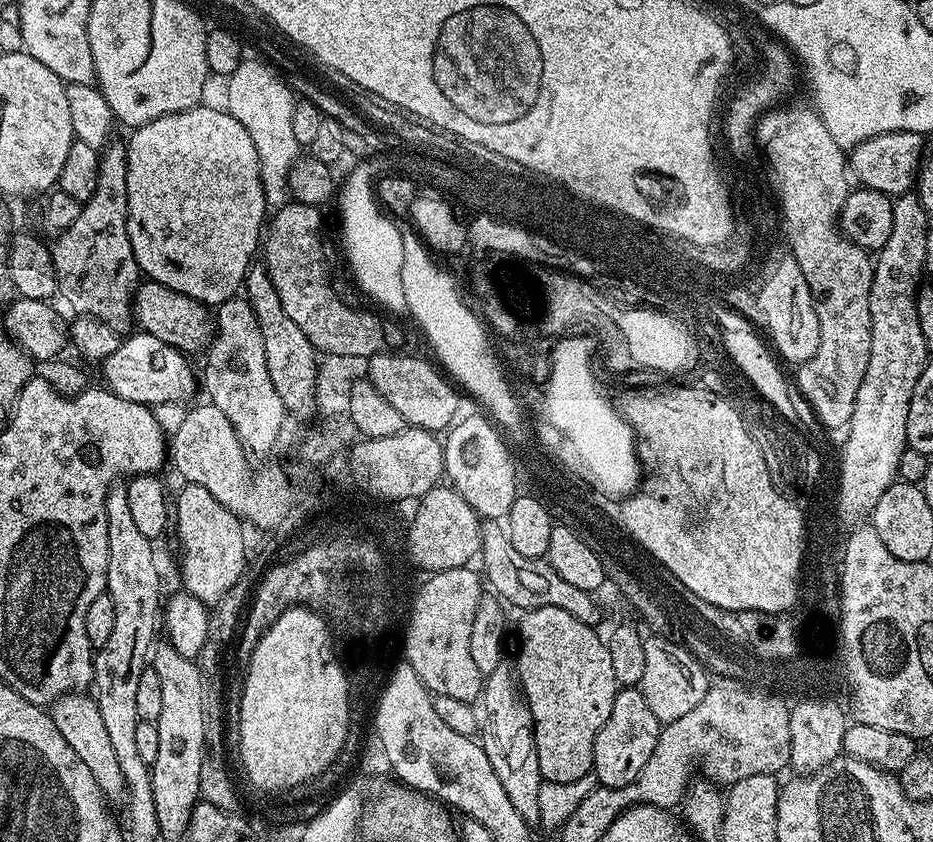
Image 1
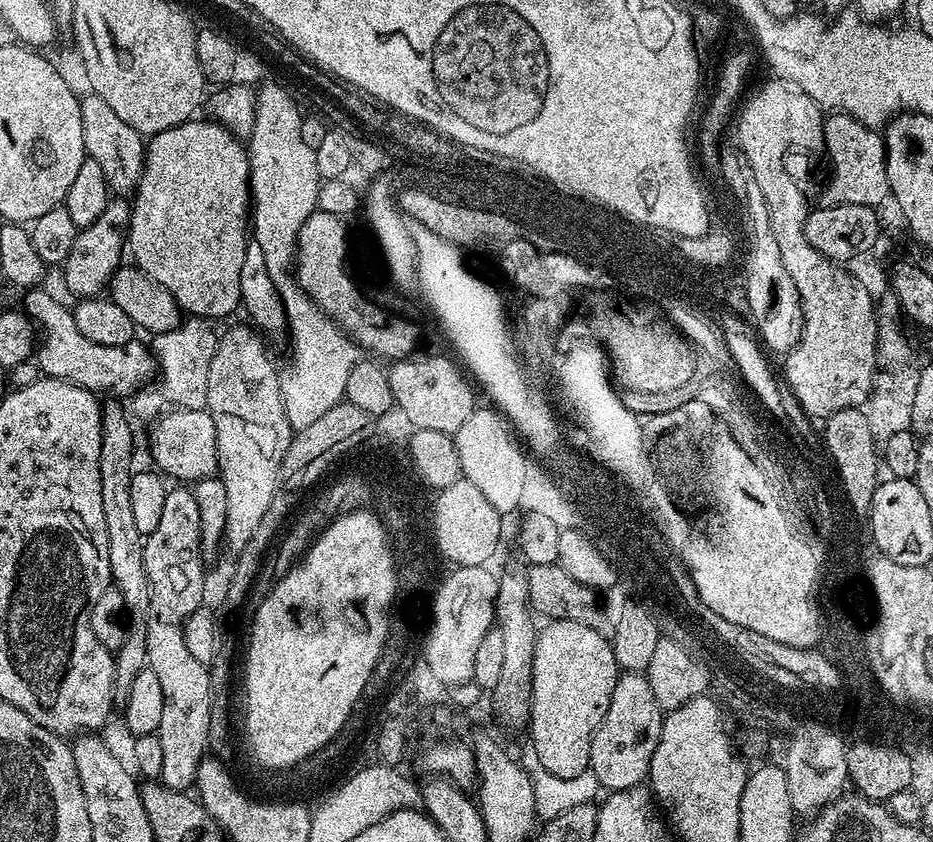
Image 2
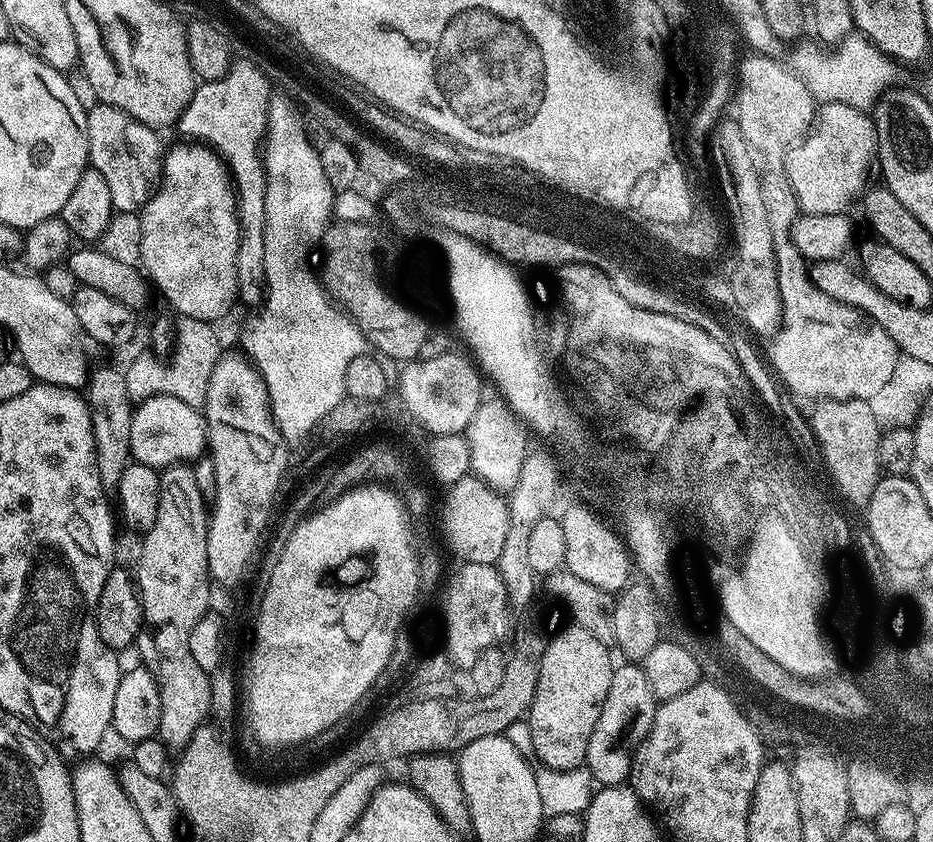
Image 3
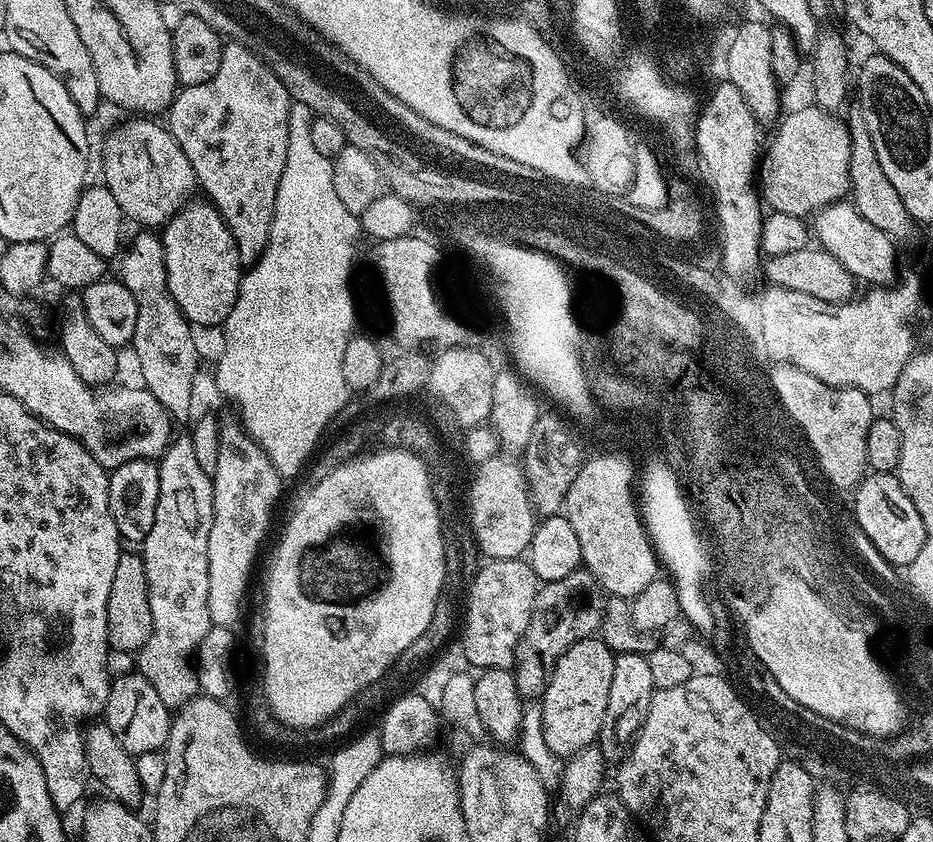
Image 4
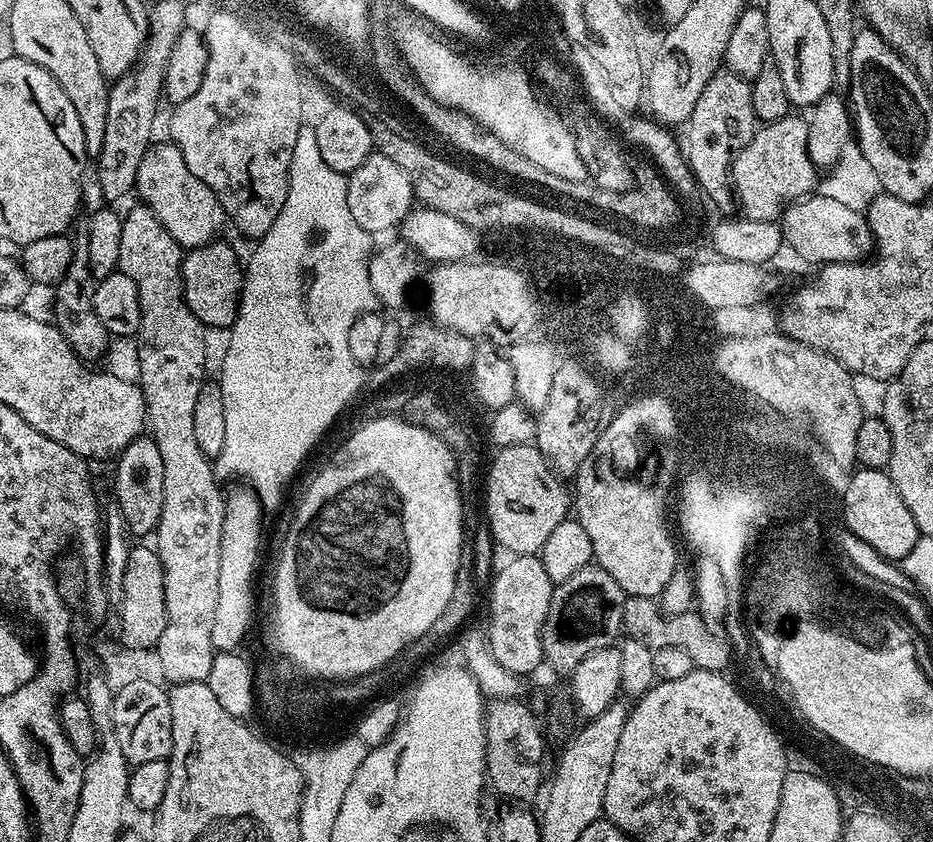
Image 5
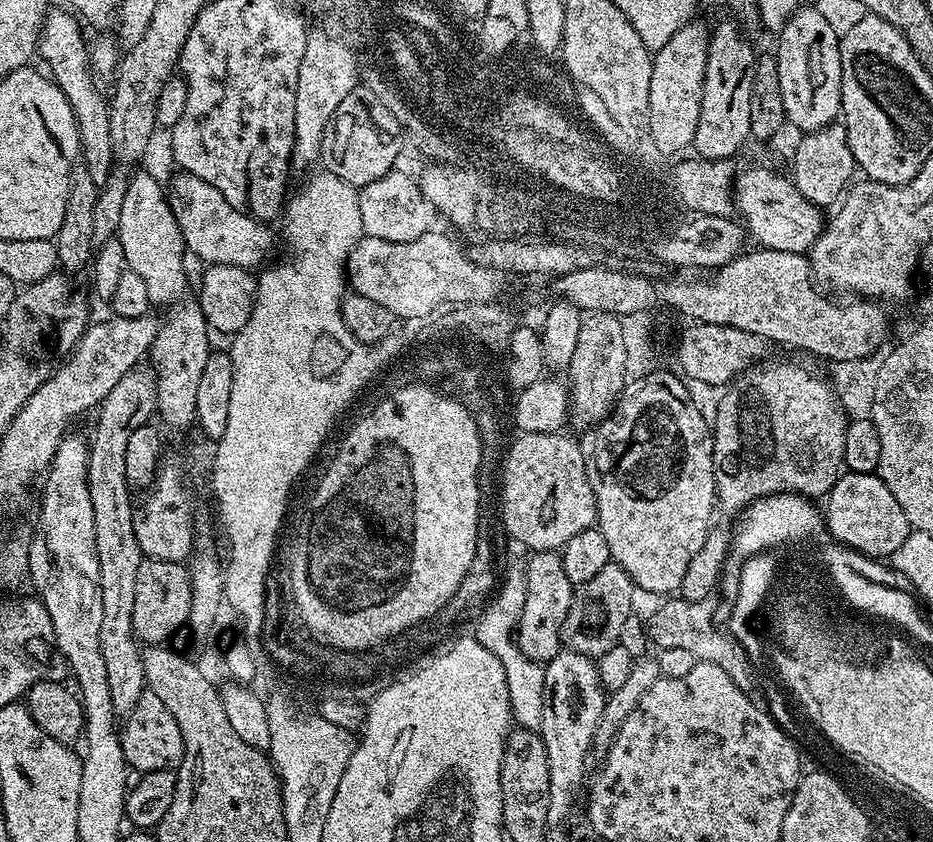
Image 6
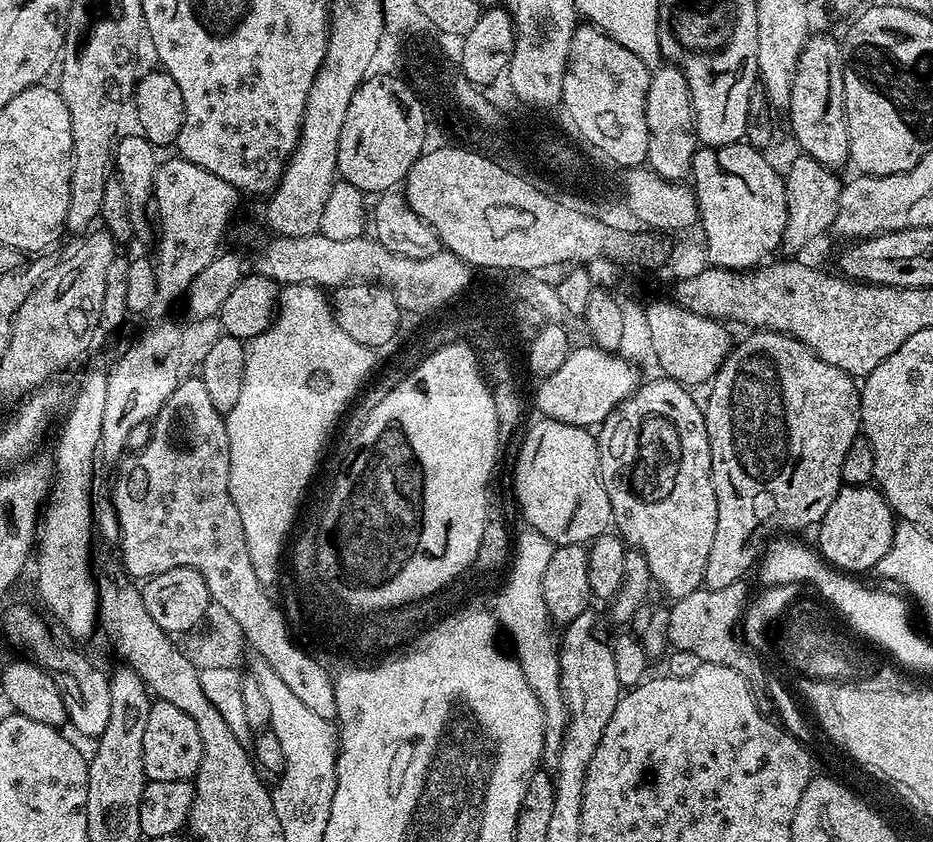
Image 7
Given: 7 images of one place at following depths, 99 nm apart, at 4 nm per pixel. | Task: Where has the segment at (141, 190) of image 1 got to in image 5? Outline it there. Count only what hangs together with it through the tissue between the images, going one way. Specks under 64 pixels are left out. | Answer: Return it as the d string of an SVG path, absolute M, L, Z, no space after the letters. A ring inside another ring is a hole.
M217 238L211 244L203 244L200 248L191 249L183 257L180 273L184 283L184 297L186 306L196 315L209 329L224 328L231 329L232 323L236 320L238 306L240 305L240 287L244 284L244 273L242 271L242 260L236 257L236 252L228 244L223 244L223 239Z

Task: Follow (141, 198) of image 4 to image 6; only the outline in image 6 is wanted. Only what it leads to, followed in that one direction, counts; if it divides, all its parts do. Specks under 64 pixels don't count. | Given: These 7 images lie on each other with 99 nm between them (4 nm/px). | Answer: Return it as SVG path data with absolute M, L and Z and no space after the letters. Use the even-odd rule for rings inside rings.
M183 170L175 174L172 188L170 184L170 199L185 249L204 260L205 265L225 264L249 270L259 269L269 259L272 232L268 228L271 227L234 210L234 206L230 206L230 202L226 202L226 198L222 198L214 186L210 186L210 182L202 182L202 178Z

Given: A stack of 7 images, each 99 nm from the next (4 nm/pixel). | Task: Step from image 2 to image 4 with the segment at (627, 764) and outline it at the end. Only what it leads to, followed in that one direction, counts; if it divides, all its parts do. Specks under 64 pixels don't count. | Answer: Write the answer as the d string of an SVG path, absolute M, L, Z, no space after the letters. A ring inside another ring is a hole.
M642 652L619 653L614 662L614 678L610 678L610 699L606 701L606 715L602 717L602 730L598 737L598 747L605 761L619 762L628 755L632 741L646 722L653 691L654 678L650 674L647 655Z

